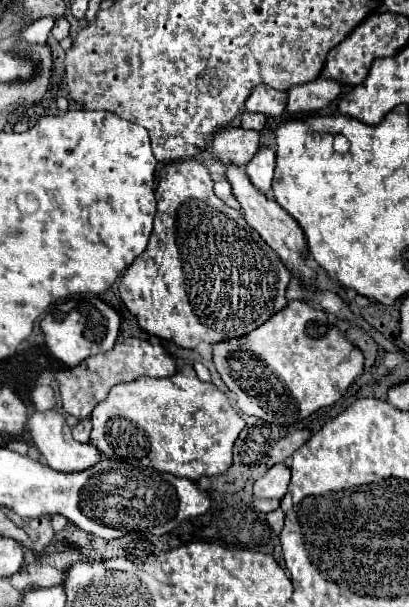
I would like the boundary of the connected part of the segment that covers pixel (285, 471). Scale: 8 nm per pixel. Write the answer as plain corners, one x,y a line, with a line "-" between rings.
275,464
269,468
269,472
255,480
253,484
253,494
259,498
283,498
287,494
287,486
289,486
289,466
287,464

